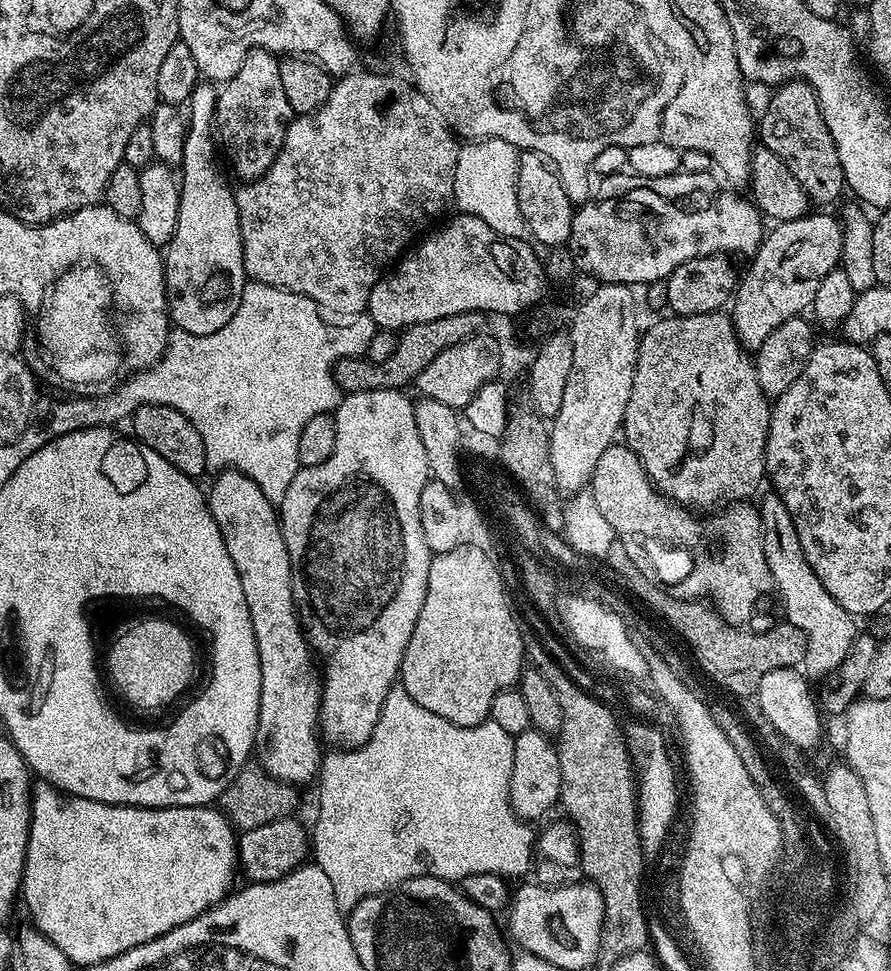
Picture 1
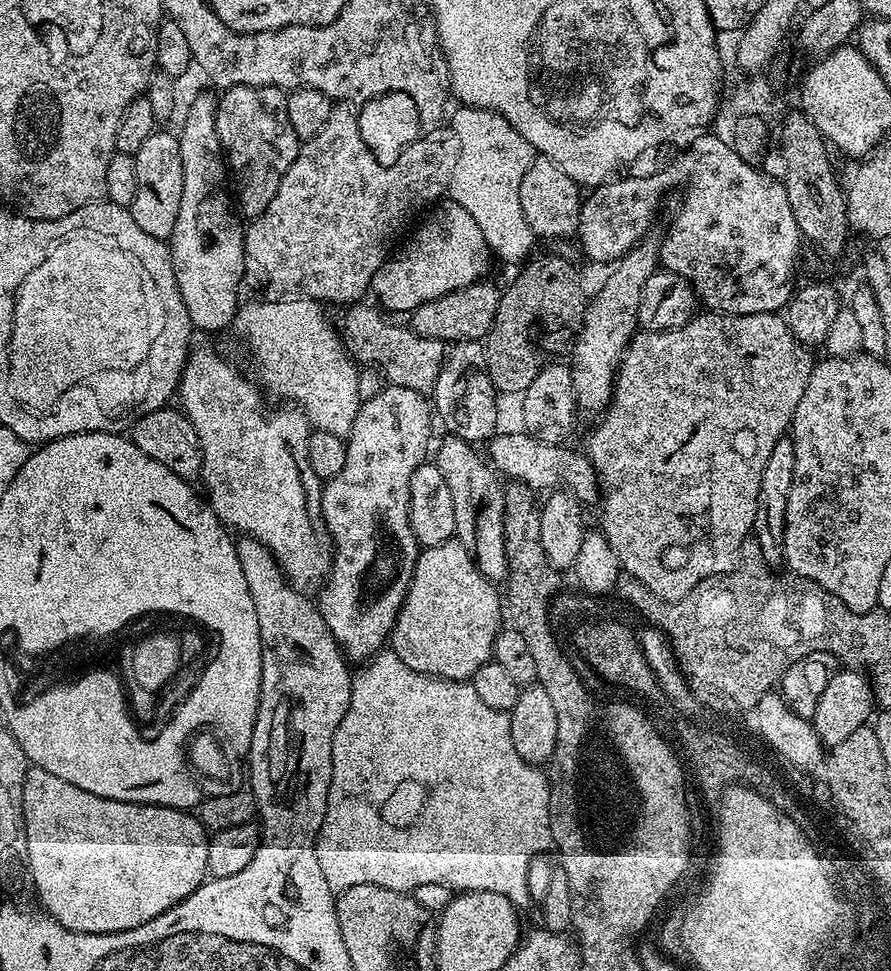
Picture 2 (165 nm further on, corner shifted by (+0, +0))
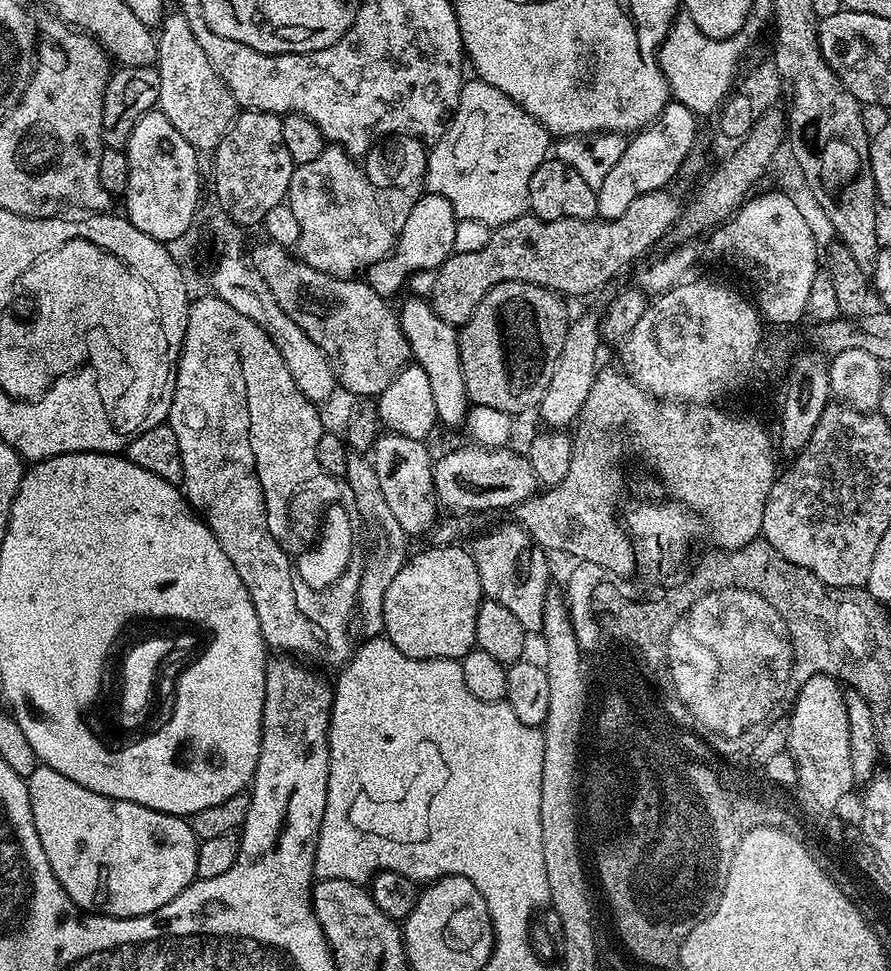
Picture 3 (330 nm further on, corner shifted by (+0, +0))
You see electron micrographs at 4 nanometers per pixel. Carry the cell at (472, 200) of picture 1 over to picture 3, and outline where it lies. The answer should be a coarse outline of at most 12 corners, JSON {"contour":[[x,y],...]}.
{"contour":[[468,78],[426,188],[457,221],[529,211],[548,129]]}

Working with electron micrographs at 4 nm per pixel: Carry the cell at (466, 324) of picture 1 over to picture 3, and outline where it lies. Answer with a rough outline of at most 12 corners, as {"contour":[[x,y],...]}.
{"contour":[[647,192],[617,220],[501,224],[435,269],[432,308],[462,326],[495,284],[568,296],[608,284],[682,213]]}

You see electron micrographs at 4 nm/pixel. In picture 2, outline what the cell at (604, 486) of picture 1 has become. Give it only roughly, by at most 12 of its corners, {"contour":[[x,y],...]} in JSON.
{"contour":[[527,432],[495,435],[486,456],[525,489],[563,485],[585,505],[602,489],[587,455]]}

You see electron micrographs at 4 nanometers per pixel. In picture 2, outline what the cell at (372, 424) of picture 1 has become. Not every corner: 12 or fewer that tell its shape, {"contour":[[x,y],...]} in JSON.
{"contour":[[425,393],[363,401],[323,485],[318,593],[349,661],[389,643],[414,574]]}

